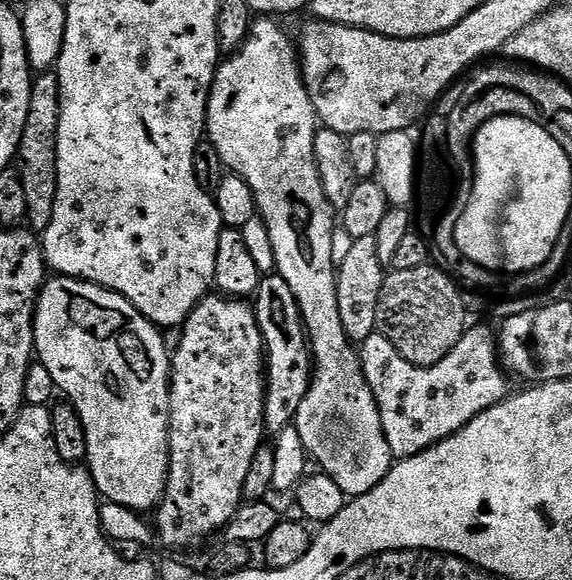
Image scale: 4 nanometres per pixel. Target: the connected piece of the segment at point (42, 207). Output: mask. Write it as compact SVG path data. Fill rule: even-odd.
M42 72L33 79L30 87L30 111L26 127L22 133L22 143L18 146L20 175L27 197L28 222L35 231L41 232L52 220L54 197L58 191L58 121L60 120L60 92L58 75ZM50 73L50 74L46 74Z

